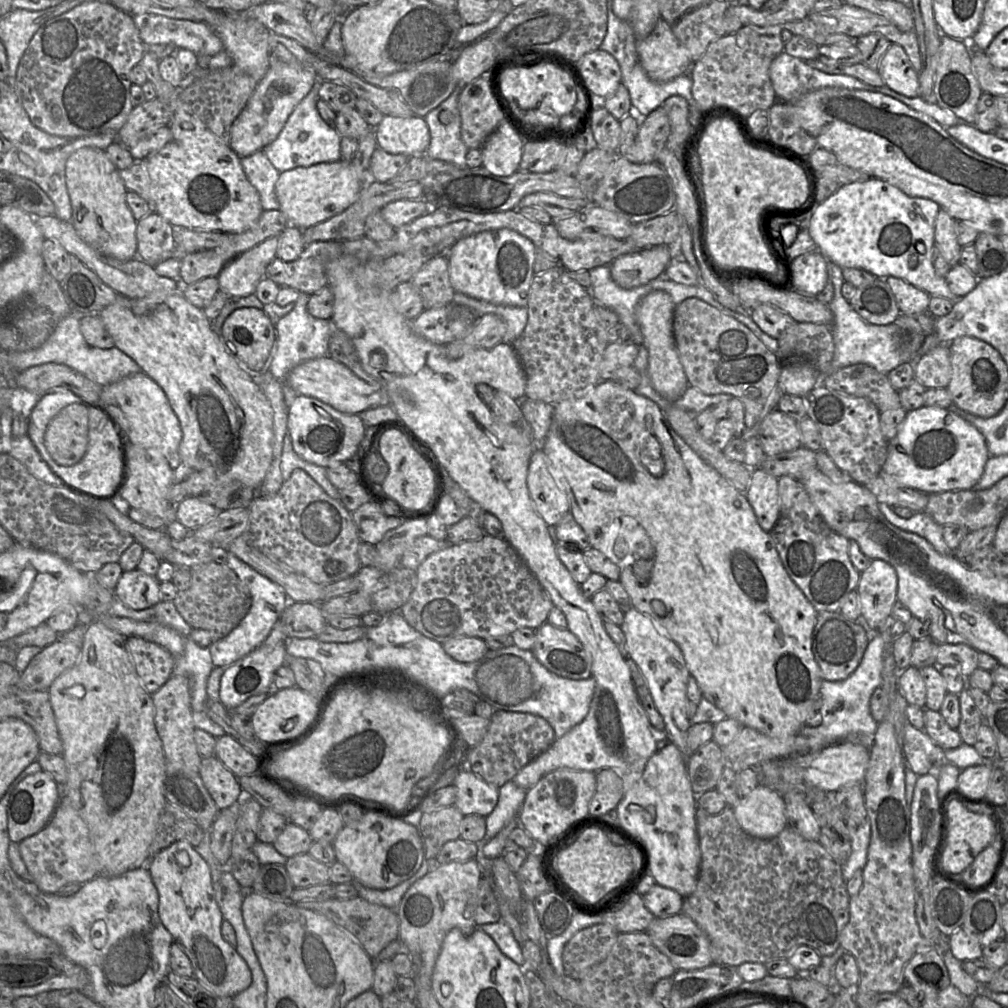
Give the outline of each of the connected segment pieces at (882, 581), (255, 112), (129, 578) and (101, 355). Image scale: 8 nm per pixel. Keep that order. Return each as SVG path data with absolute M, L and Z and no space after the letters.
M871 560L860 574L858 594L861 622L876 632L890 615L897 602L897 575L894 568L882 560Z
M273 59L265 77L258 82L246 106L232 124L229 147L240 158L262 151L278 137L295 107L317 82L318 77L313 70Z
M142 570L123 571L114 589L115 596L135 610L149 608L160 602L160 581Z
M71 312L56 325L40 347L29 351L8 353L7 362L12 373L19 374L36 365L57 363L72 368L104 387L142 371L133 359L114 346L110 349L100 349L88 345L79 329L80 318L80 315Z

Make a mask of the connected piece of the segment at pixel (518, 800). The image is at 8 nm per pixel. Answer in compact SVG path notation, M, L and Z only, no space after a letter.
M506 782L499 789L499 797L494 810L486 816L485 836L479 842L478 853L482 853L483 846L490 841L506 824L517 818L524 802L526 791L514 783Z

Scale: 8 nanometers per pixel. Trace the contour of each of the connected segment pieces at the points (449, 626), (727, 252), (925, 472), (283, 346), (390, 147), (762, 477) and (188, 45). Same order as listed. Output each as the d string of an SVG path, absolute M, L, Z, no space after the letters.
M485 534L481 539L449 544L429 555L416 570L416 585L400 613L416 631L444 644L462 637L483 640L511 635L519 628L538 629L547 622L554 605L516 550L505 540Z
M715 119L707 126L693 154L692 168L706 216L707 245L719 267L728 276L752 271L786 281L787 273L767 240L764 231L766 220L761 221L761 216L767 215L767 219L773 217L776 210L796 208L808 201L809 186L802 170L791 161L746 145L734 123L727 119Z
M922 406L906 413L888 452L879 475L890 486L901 486L926 494L973 489L979 481L989 452L985 438L972 424L947 408Z
M301 293L293 310L275 324L276 339L268 371L277 380L285 382L290 371L299 364L328 355L329 341L336 328L331 319L315 318L308 313L309 297L308 294Z
M384 116L373 131L377 148L390 154L423 156L431 141L424 117Z
M761 468L752 469L745 497L752 507L760 527L769 533L780 514L777 478Z
M153 14L133 16L143 44L174 45L193 52L198 57L213 57L223 51L219 36L205 23L172 19Z

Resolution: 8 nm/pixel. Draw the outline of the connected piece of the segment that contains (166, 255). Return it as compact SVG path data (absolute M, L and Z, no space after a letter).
M152 212L137 223L137 257L151 266L172 258L176 248L173 226Z

